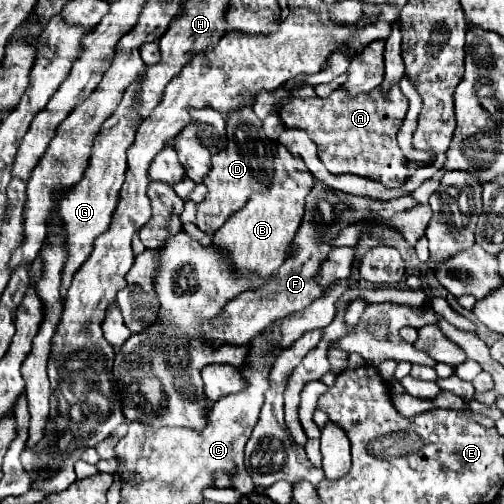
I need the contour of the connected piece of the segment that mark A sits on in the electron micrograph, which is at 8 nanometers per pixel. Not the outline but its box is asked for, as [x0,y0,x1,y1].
[279,83,413,187]

